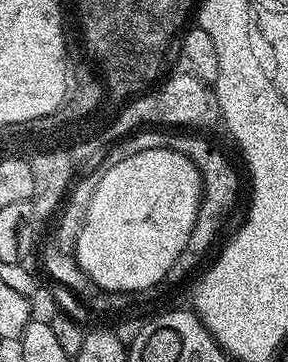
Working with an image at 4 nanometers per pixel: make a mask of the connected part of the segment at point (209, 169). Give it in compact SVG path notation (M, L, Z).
M141 129L136 133L112 144L108 148L107 159L109 163L118 163L125 158L133 156L135 153L143 153L143 149L155 149L156 147L172 147L173 150L183 153L197 166L197 171L201 175L201 204L197 220L193 226L191 237L179 253L175 261L177 275L165 274L165 283L169 285L181 285L186 282L188 275L197 267L197 262L209 251L209 246L217 239L217 234L221 231L221 226L229 219L229 214L233 211L233 206L237 203L237 194L241 191L241 183L237 180L237 171L229 164L229 159L212 143L209 139L204 139L201 133L174 133L169 129Z

